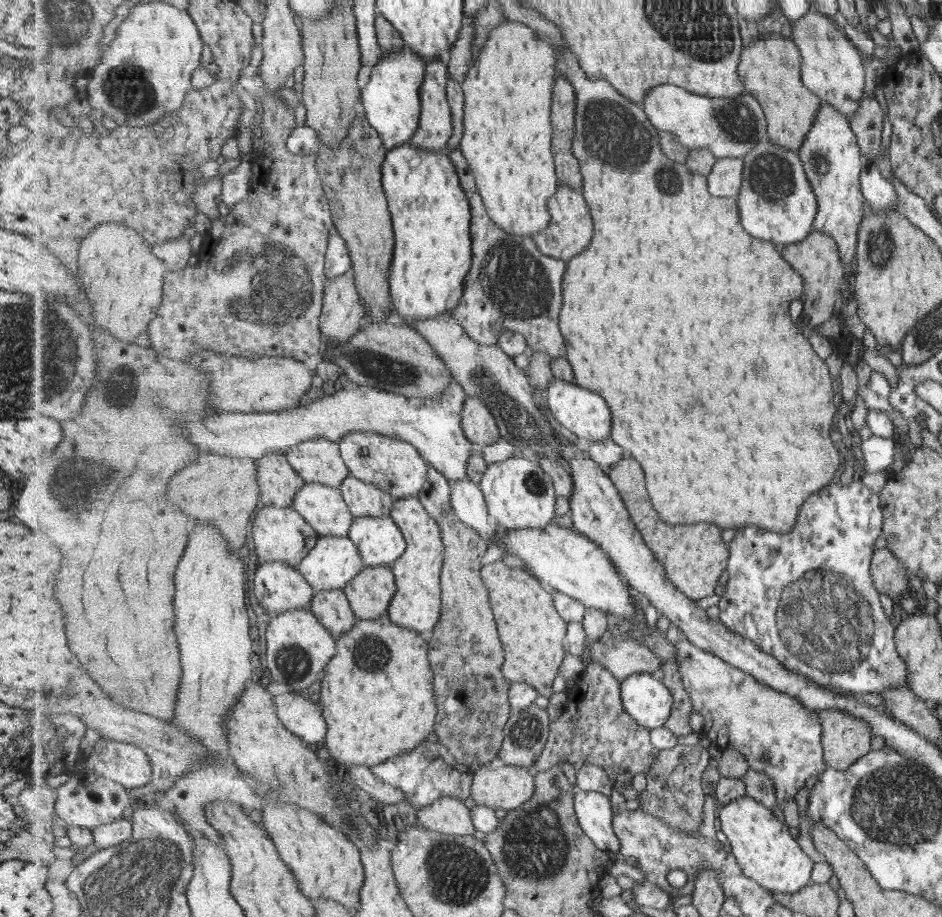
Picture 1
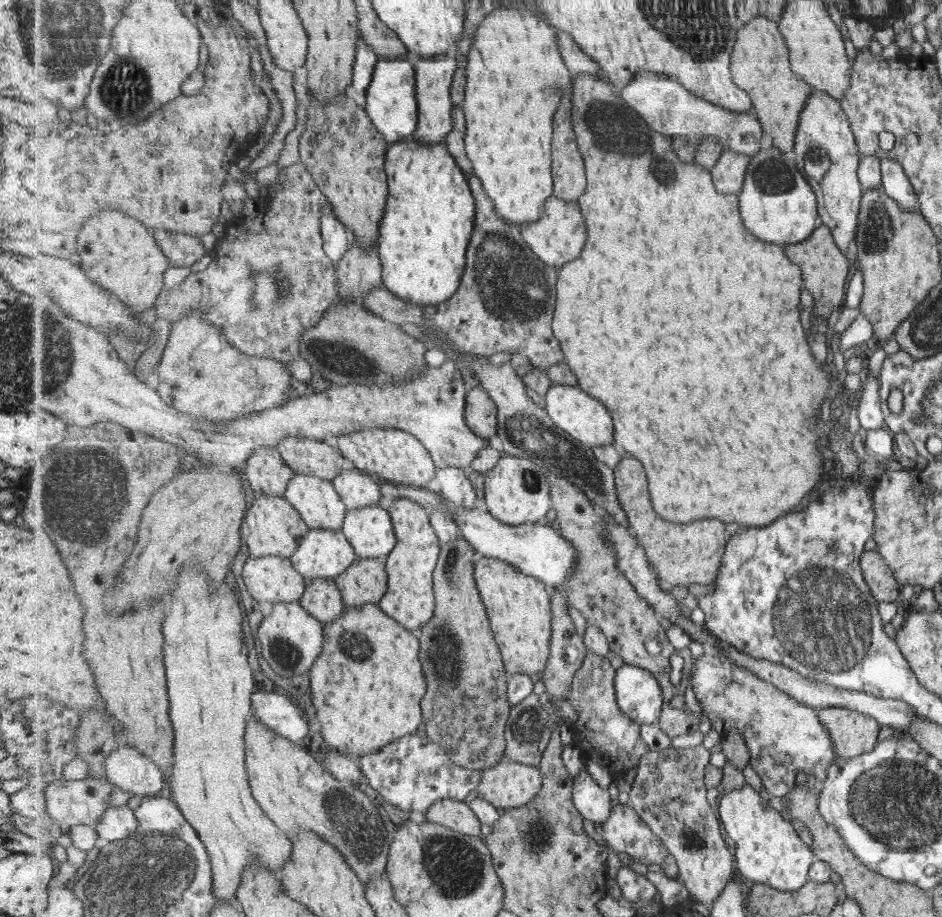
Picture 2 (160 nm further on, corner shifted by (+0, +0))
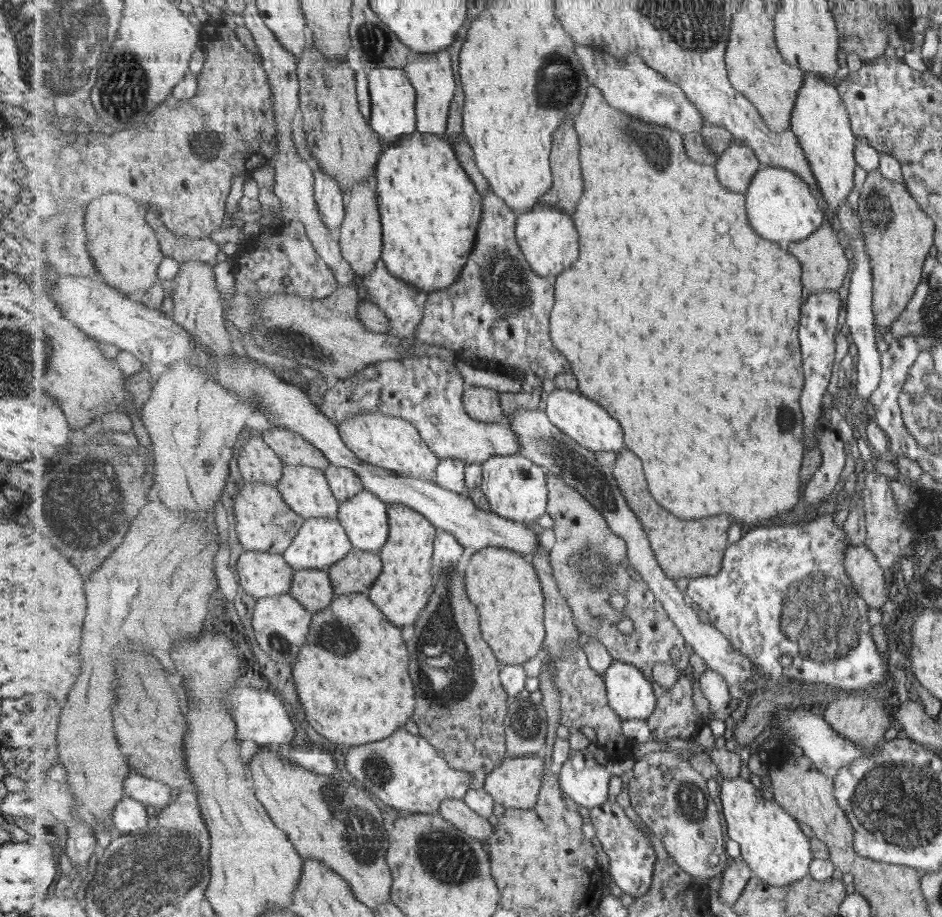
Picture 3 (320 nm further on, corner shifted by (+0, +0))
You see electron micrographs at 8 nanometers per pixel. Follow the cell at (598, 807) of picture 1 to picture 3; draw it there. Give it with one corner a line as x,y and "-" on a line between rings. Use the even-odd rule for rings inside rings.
584,753
582,770
573,768
573,760
567,760
560,770
560,785
576,803
587,809
600,807
609,800
609,782
613,776
633,771
635,761
617,761
597,764
589,753

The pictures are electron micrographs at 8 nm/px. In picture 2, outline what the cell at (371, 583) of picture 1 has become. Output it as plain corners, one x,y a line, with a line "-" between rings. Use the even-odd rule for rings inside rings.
357,558
343,575
336,576
335,581
347,607
363,608
367,603
377,605
388,591
386,561

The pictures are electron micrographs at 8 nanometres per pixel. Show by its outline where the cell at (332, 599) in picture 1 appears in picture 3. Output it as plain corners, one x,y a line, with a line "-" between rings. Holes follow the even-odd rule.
319,569
295,570
290,593
313,614
329,608
336,598
330,574

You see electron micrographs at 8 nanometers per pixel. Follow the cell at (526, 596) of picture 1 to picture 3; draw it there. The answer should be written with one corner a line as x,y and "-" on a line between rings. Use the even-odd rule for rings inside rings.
485,548
470,557
465,575
468,595
481,614
484,639
496,653
501,664
522,665
533,656
541,655
546,642
546,606
544,589
531,559
507,548

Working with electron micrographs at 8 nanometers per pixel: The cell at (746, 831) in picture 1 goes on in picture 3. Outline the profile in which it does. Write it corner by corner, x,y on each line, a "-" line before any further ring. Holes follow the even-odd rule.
741,777
724,778
720,799
729,838
740,845
740,857
748,862
755,872
754,876
768,881
770,885
786,887
810,874
814,858
808,832
784,806
774,798
764,798
753,782

